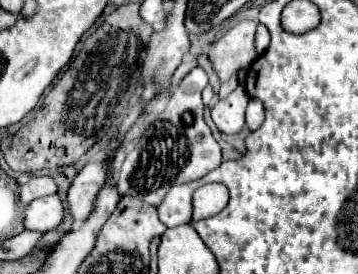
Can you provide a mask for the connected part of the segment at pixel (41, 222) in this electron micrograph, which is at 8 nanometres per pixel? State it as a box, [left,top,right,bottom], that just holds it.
[23,195,63,233]

